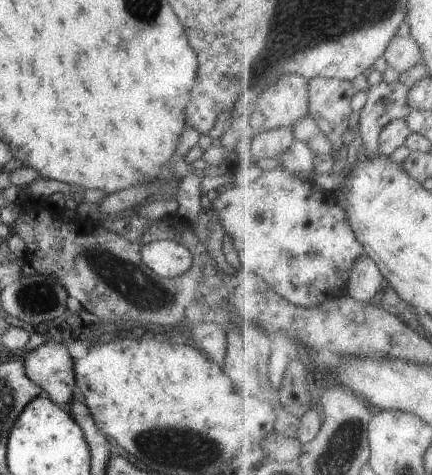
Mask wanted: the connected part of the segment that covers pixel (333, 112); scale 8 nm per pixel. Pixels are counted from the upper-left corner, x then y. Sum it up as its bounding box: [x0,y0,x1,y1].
[310,76,357,149]

